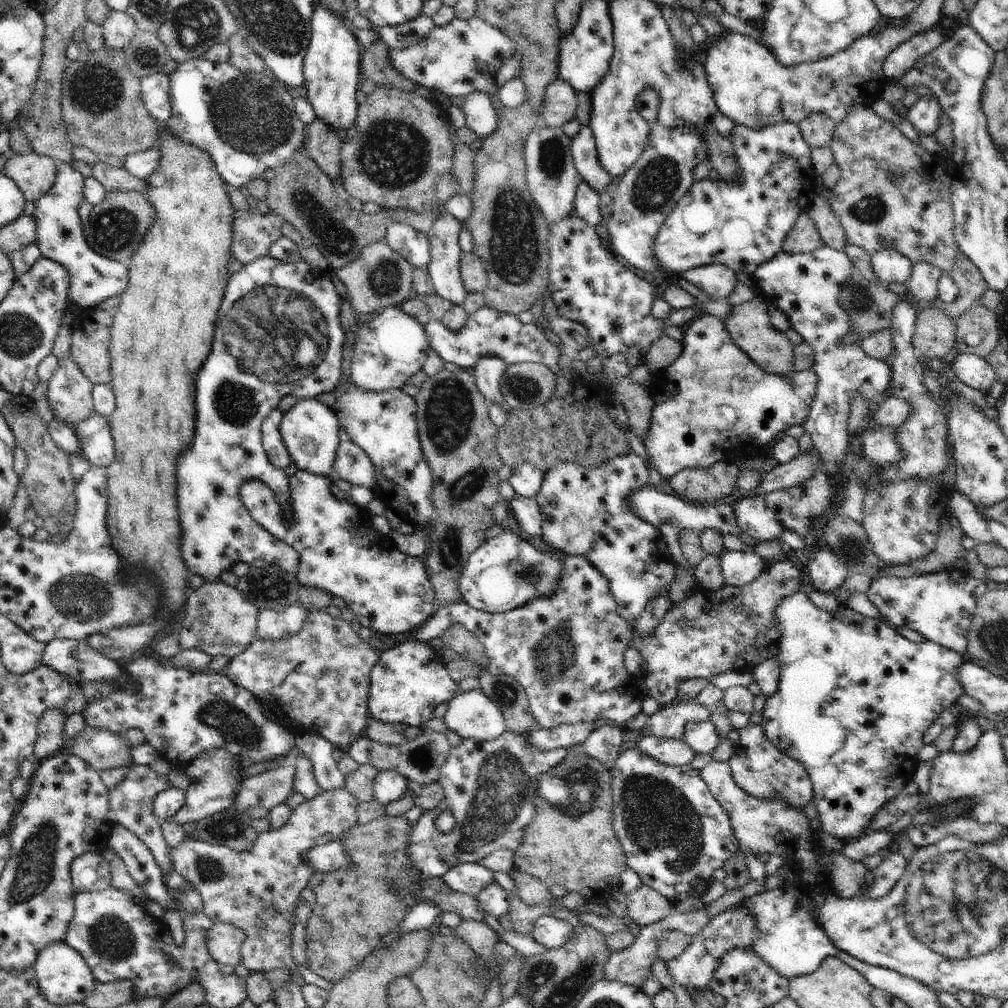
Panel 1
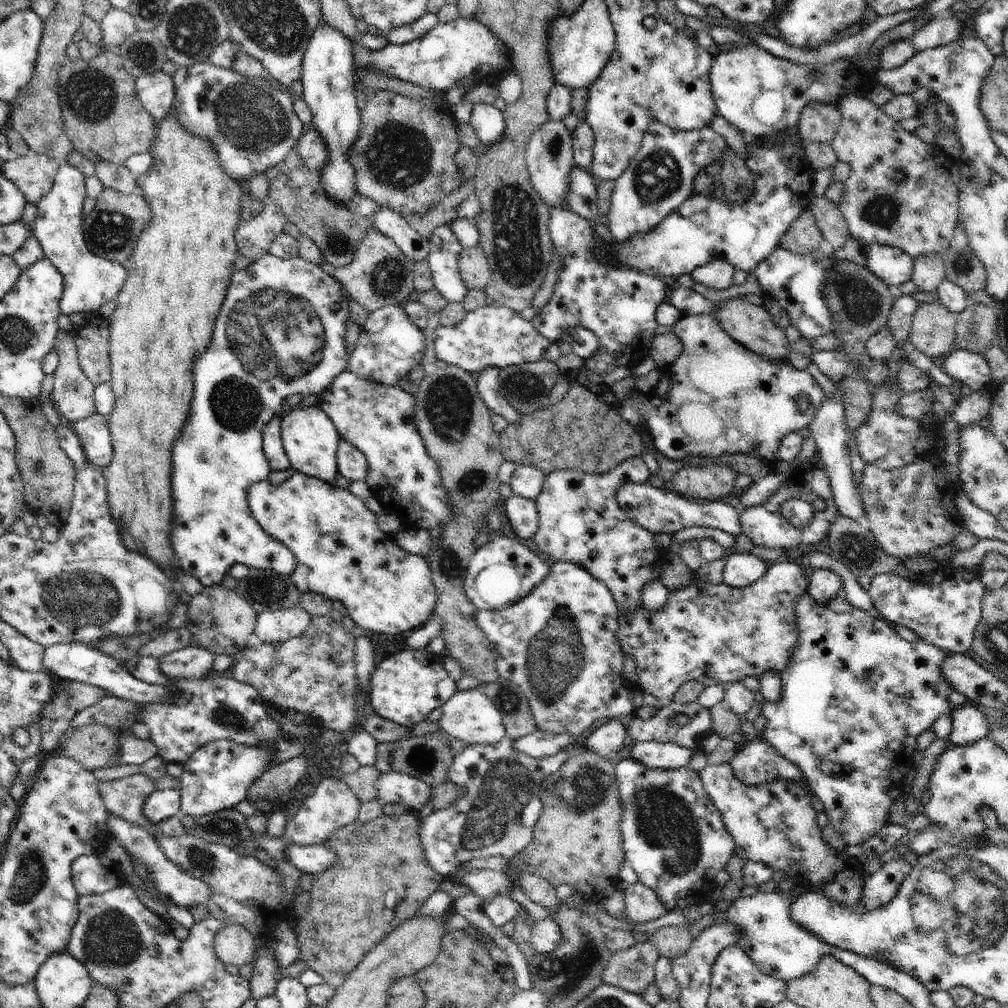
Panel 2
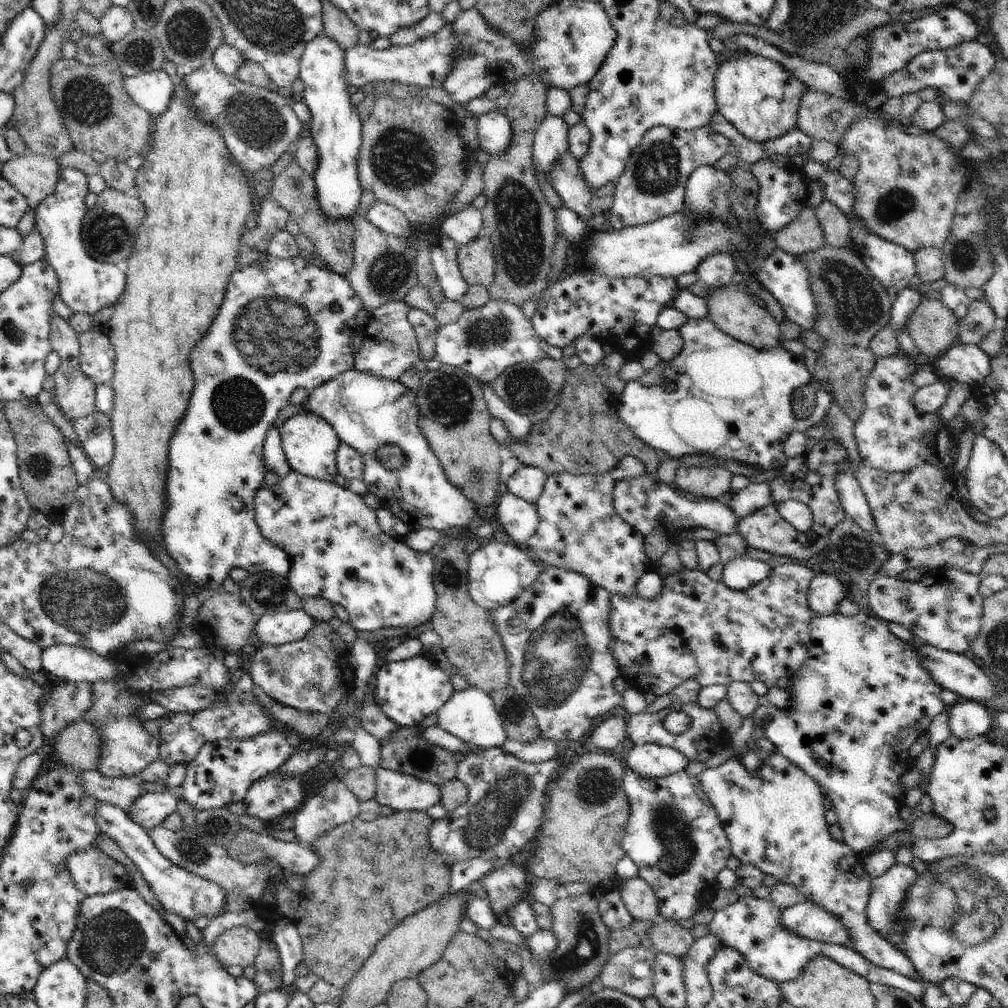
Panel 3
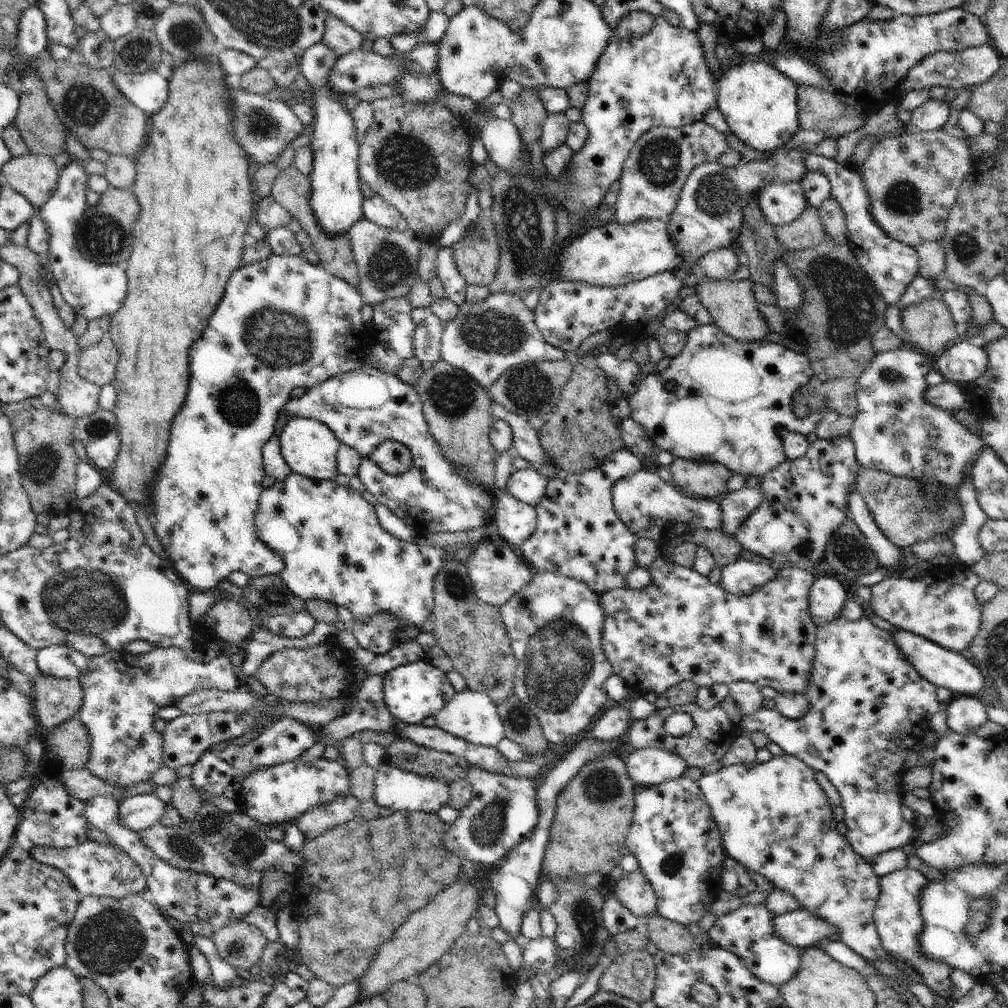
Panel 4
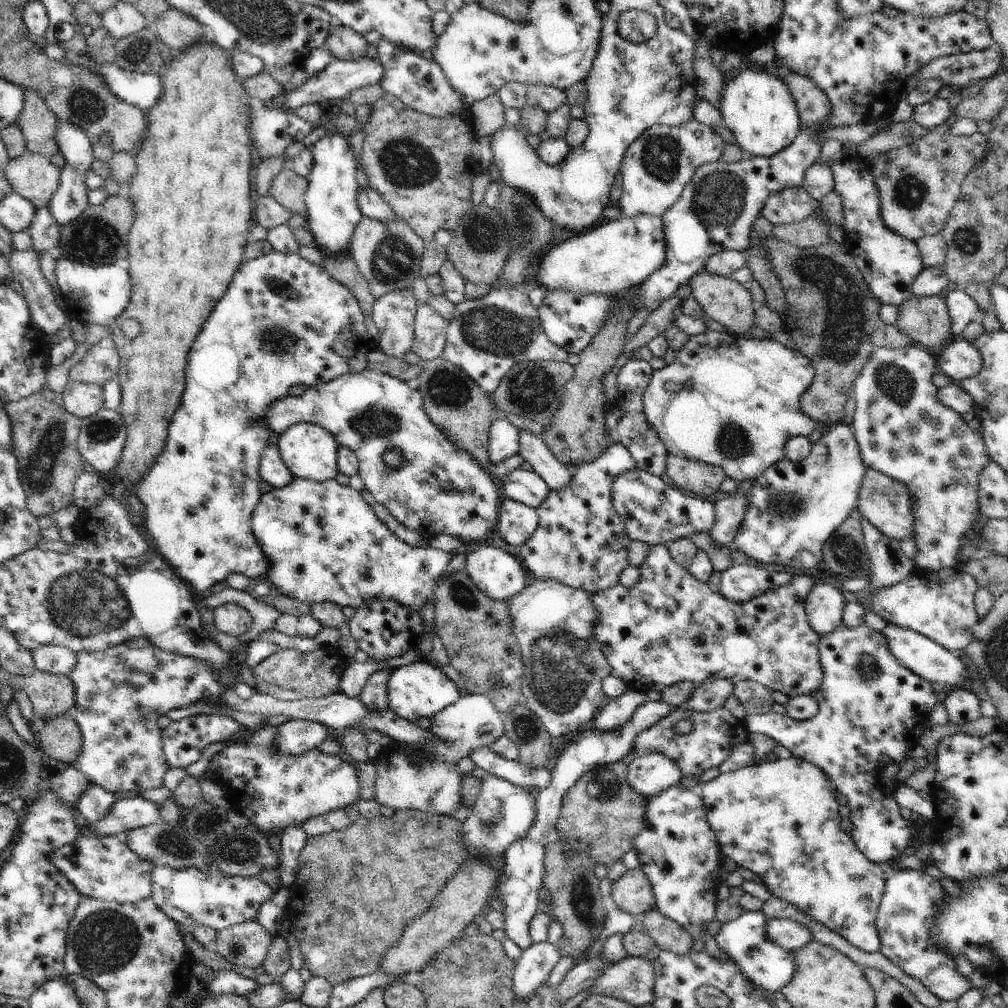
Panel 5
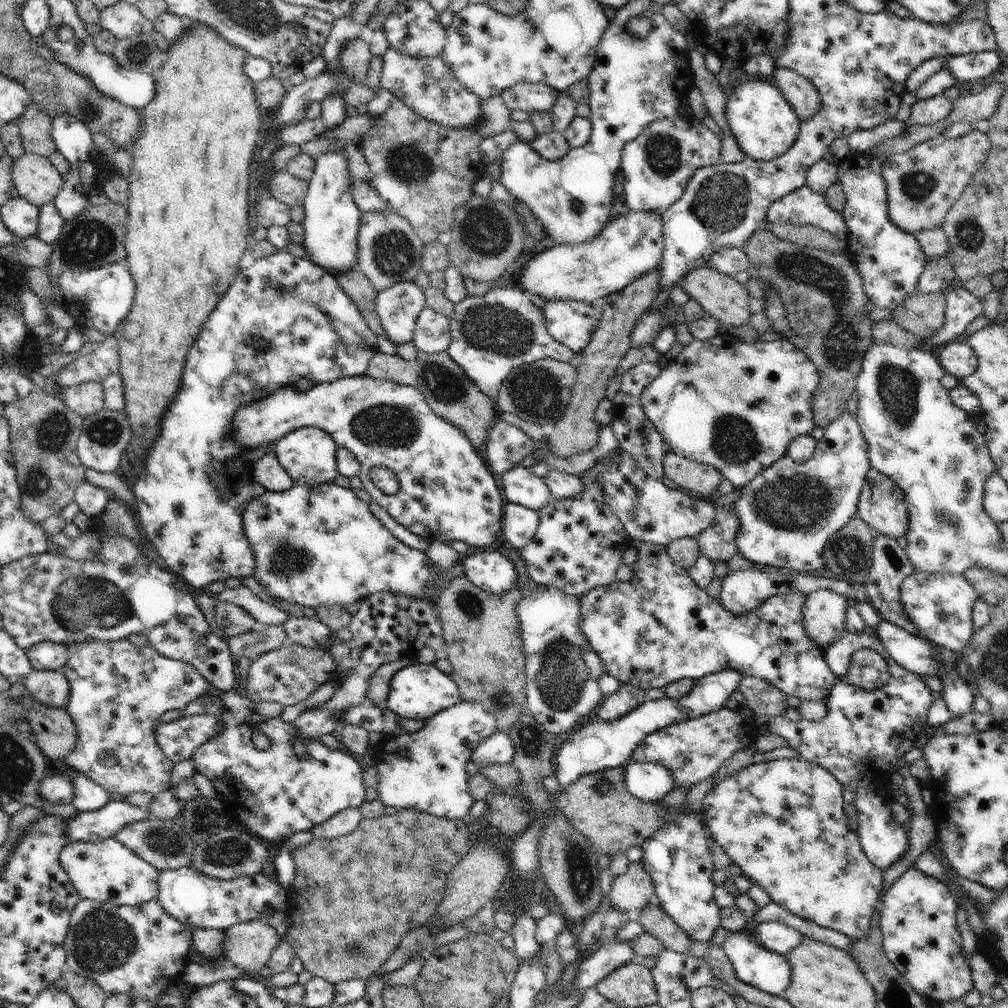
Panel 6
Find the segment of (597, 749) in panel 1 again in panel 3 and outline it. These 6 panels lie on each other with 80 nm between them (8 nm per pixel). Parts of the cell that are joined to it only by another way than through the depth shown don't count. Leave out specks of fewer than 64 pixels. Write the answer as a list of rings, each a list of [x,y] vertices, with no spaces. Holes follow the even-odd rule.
[[[614,712],[591,732],[590,740],[607,753],[616,753],[622,741],[627,738],[627,719],[626,713]]]

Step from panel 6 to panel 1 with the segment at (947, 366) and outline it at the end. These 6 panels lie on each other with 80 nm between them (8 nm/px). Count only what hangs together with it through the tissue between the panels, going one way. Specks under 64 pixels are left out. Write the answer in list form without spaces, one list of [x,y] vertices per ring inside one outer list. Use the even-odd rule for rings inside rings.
[[[958,353],[950,363],[952,372],[960,381],[983,393],[987,393],[996,380],[994,369],[981,356]]]

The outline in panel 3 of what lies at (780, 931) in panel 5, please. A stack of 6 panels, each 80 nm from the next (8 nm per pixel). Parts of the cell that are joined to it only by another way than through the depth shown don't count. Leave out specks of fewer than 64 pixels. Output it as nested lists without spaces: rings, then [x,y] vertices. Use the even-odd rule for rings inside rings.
[[[803,899],[781,912],[781,926],[811,941],[834,943],[840,948],[848,948],[851,943],[851,936],[839,919]]]

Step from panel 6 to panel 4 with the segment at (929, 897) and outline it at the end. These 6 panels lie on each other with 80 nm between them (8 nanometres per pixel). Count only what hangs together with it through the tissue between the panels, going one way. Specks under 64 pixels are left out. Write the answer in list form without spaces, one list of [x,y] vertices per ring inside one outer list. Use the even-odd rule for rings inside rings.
[[[904,867],[899,871],[881,877],[879,882],[879,899],[873,914],[875,925],[886,954],[896,963],[904,963],[914,969],[921,981],[935,994],[950,1000],[953,996],[951,981],[953,968],[945,962],[931,961],[921,951],[921,934],[925,929],[921,915],[921,900],[924,889],[929,884],[928,879],[917,869]]]

